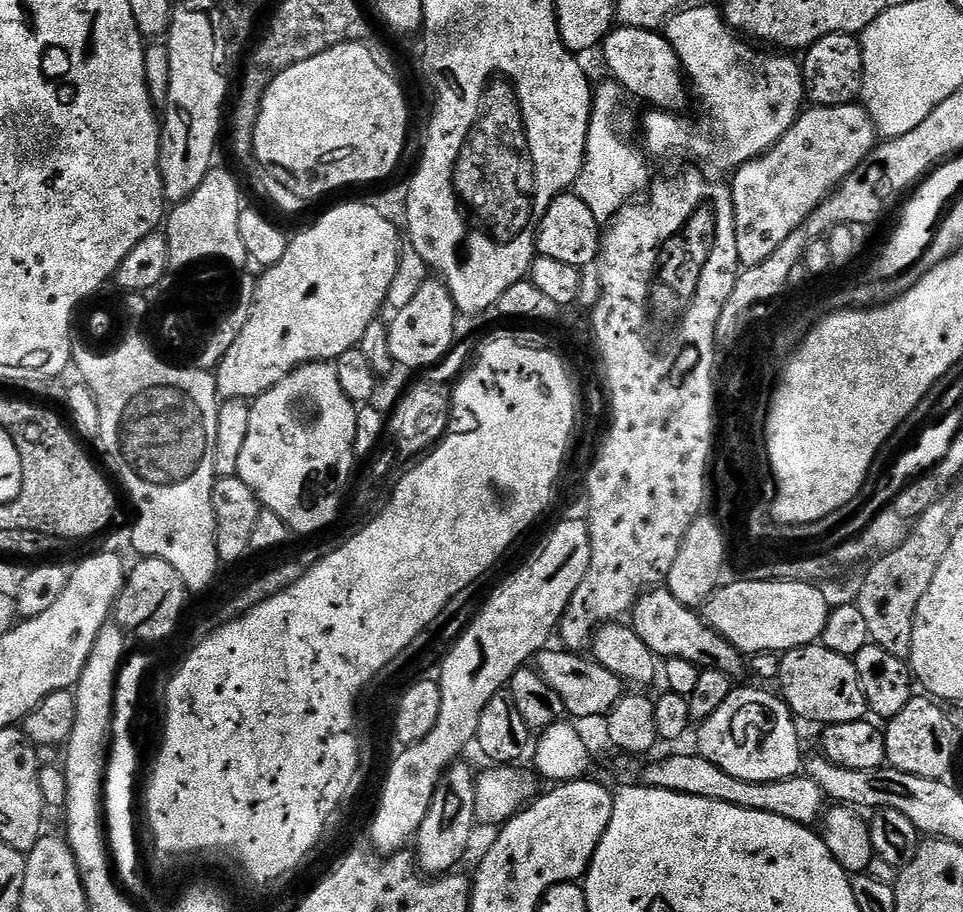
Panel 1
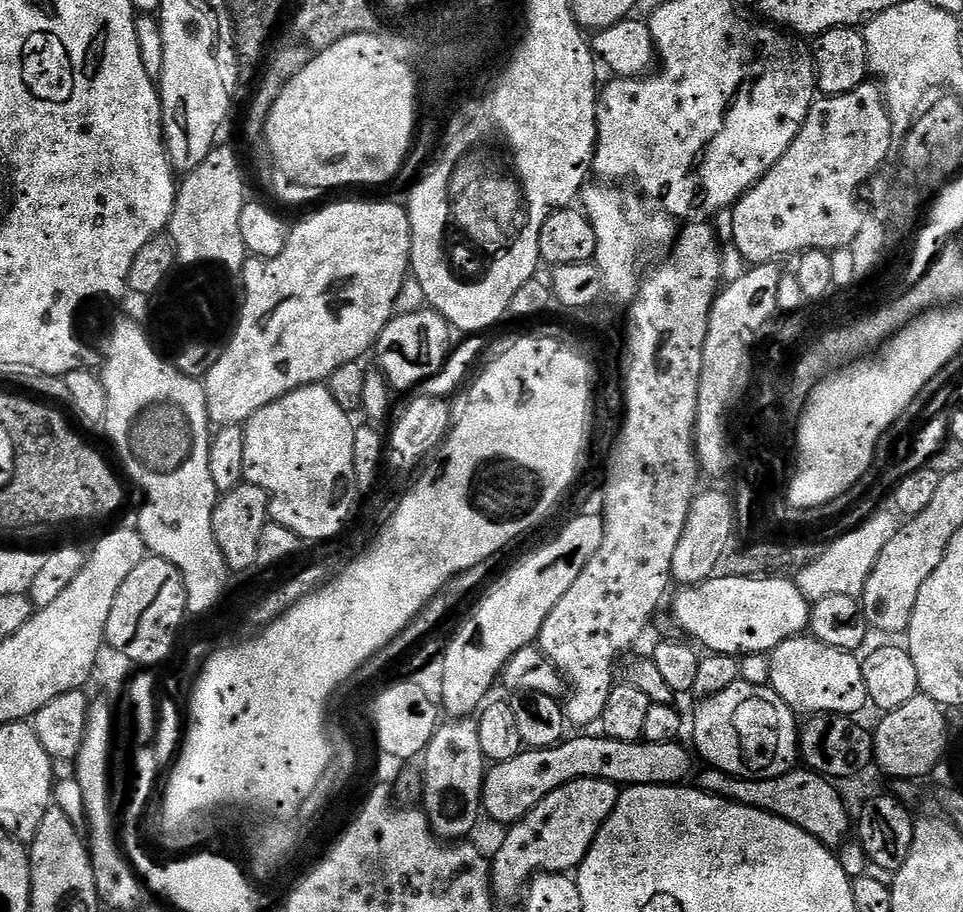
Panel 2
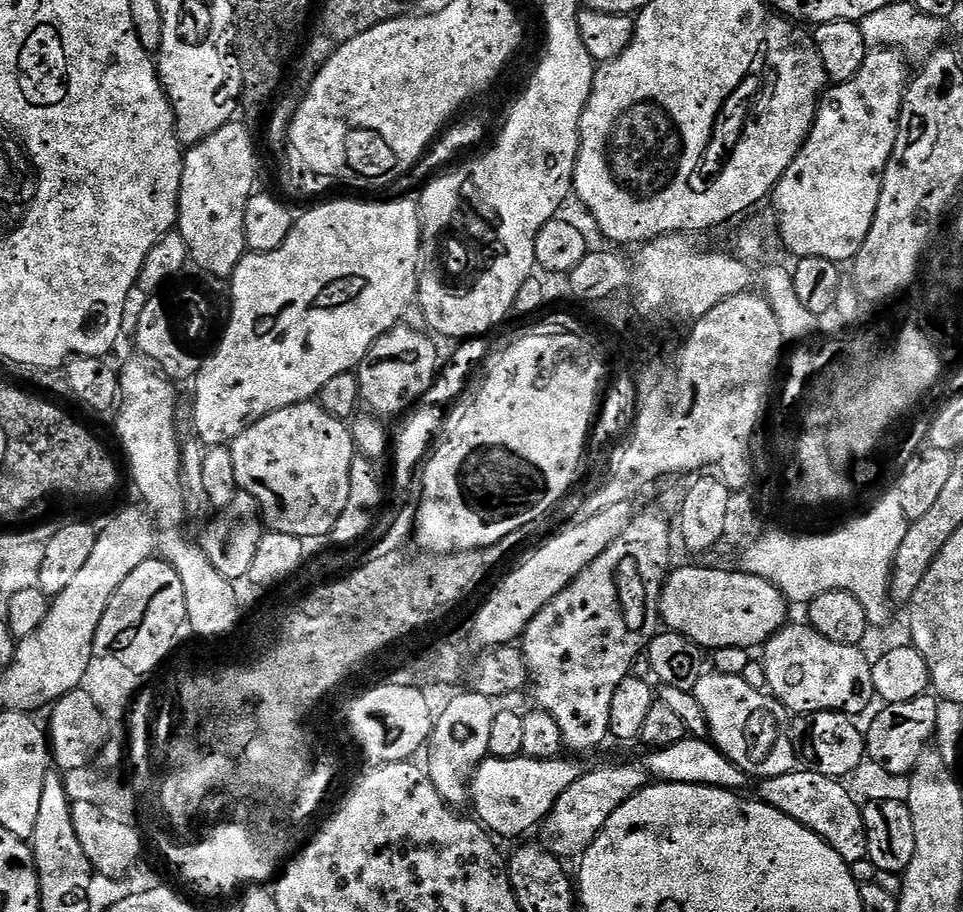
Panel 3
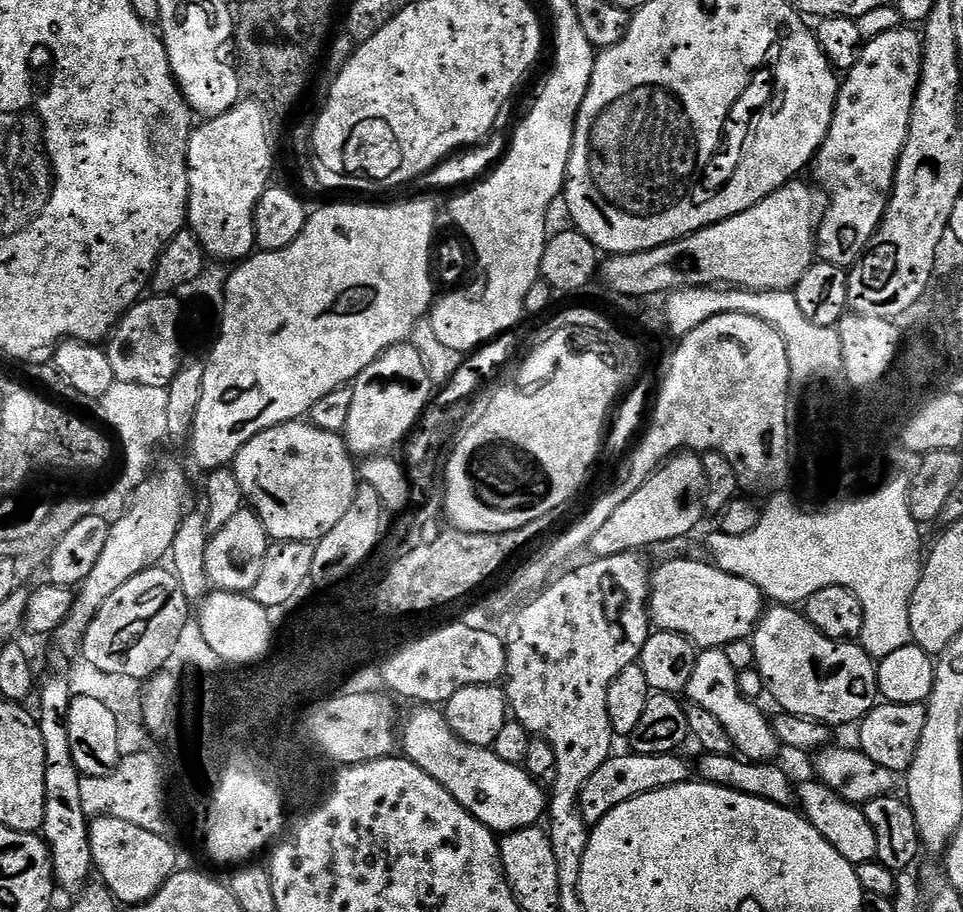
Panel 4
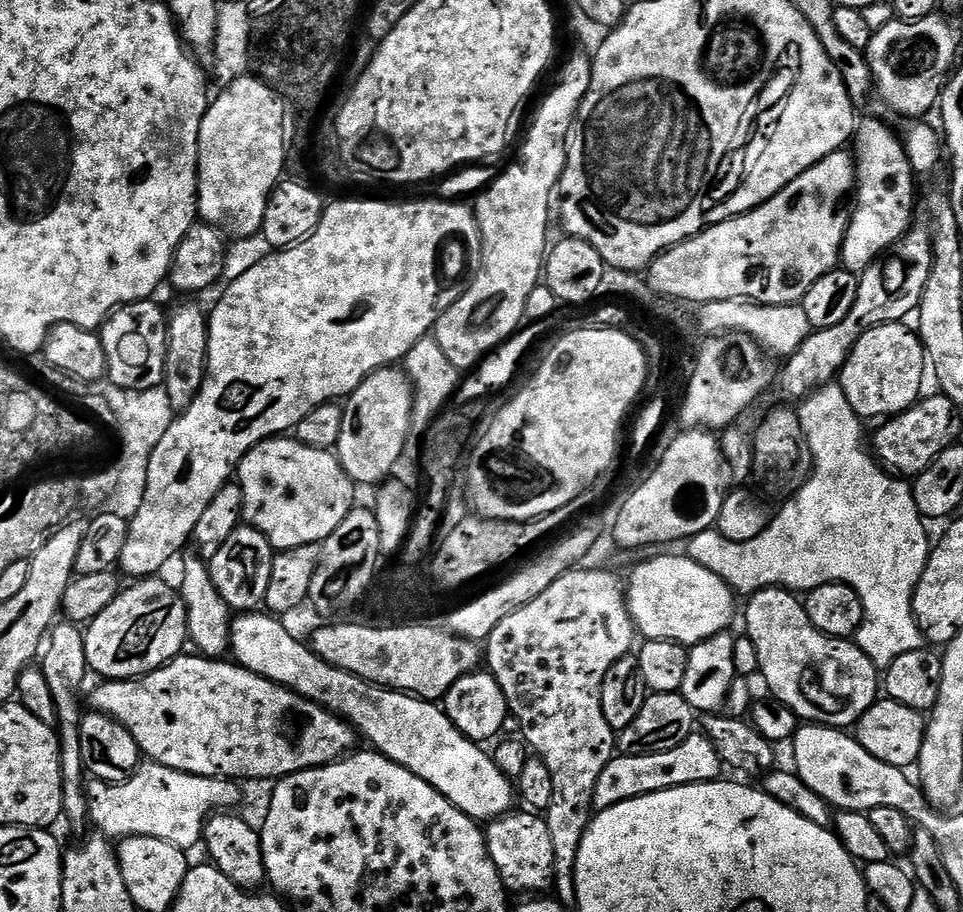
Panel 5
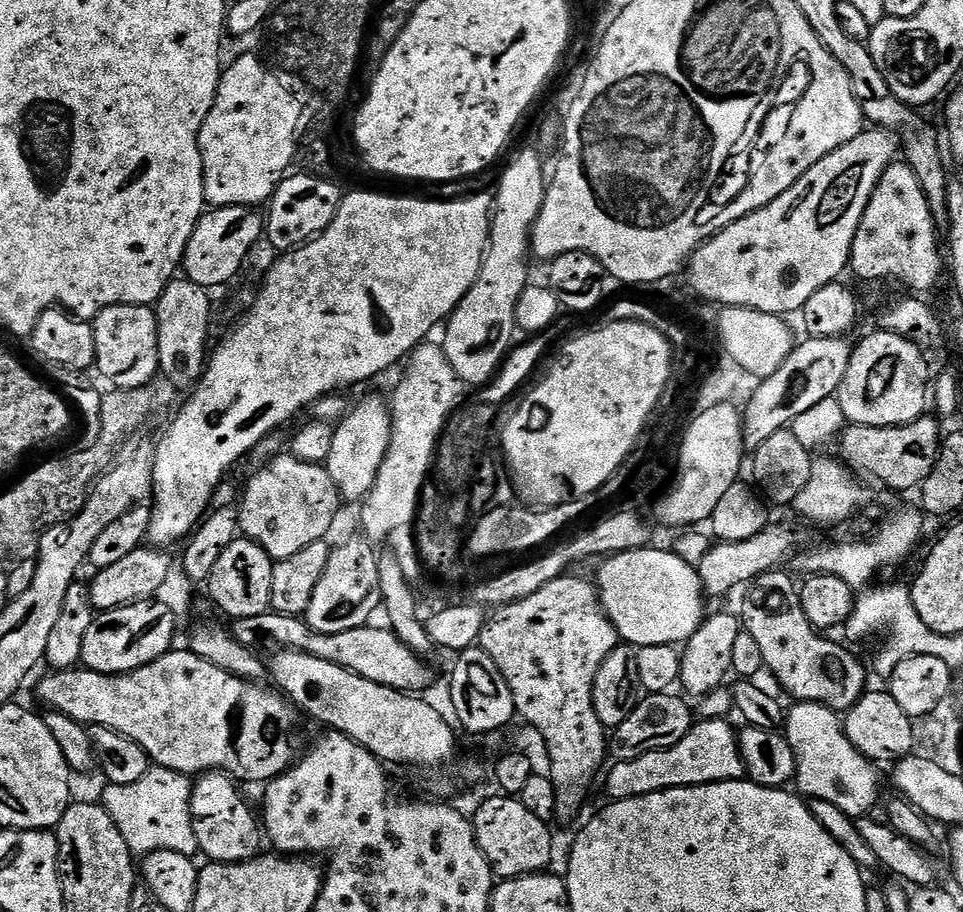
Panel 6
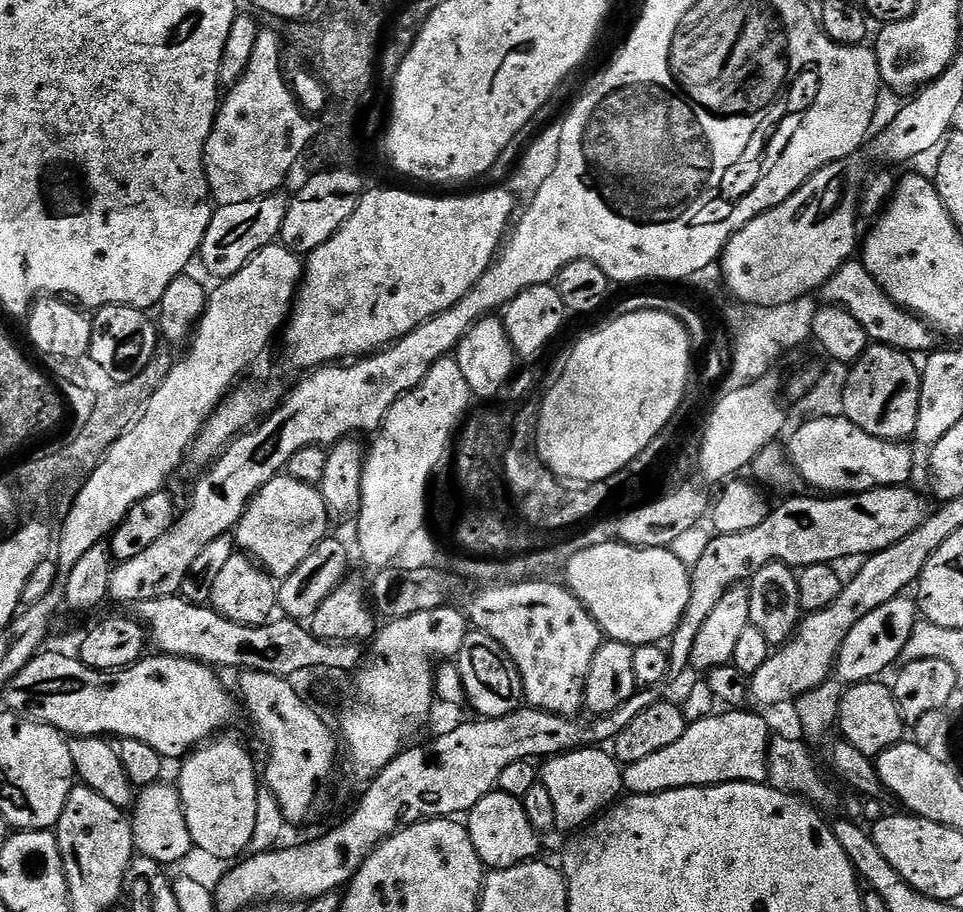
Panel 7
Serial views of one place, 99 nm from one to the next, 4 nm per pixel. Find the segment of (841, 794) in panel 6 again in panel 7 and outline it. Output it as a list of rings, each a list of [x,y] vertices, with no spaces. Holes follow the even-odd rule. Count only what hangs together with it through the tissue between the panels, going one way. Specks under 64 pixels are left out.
[[[905,594],[884,603],[855,624],[854,629],[843,640],[831,676],[795,701],[796,716],[807,741],[820,739],[831,725],[835,725],[839,719],[840,703],[848,688],[879,679],[880,674],[903,657],[906,642],[912,637],[917,623],[918,606]]]

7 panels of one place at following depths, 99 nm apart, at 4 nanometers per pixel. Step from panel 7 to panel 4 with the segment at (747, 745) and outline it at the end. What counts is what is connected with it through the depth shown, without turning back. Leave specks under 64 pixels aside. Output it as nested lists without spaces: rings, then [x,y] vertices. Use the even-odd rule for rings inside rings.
[[[632,752],[628,756],[613,754],[606,763],[598,766],[586,782],[586,786],[580,795],[580,809],[584,815],[584,821],[589,826],[594,826],[602,818],[613,815],[617,810],[639,796],[655,794],[658,790],[669,788],[675,784],[689,783],[688,764],[680,754],[638,754]]]

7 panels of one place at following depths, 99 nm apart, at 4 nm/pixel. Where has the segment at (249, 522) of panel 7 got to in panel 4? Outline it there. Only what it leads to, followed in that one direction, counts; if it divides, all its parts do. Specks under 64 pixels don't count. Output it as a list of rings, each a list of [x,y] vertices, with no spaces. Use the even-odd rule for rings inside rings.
[[[303,419],[291,420],[289,424],[279,424],[246,442],[236,455],[234,471],[238,478],[240,492],[250,505],[251,511],[262,522],[273,541],[307,540],[318,542],[350,510],[358,487],[357,461],[348,450],[347,443],[339,432],[327,432],[316,428]]]

